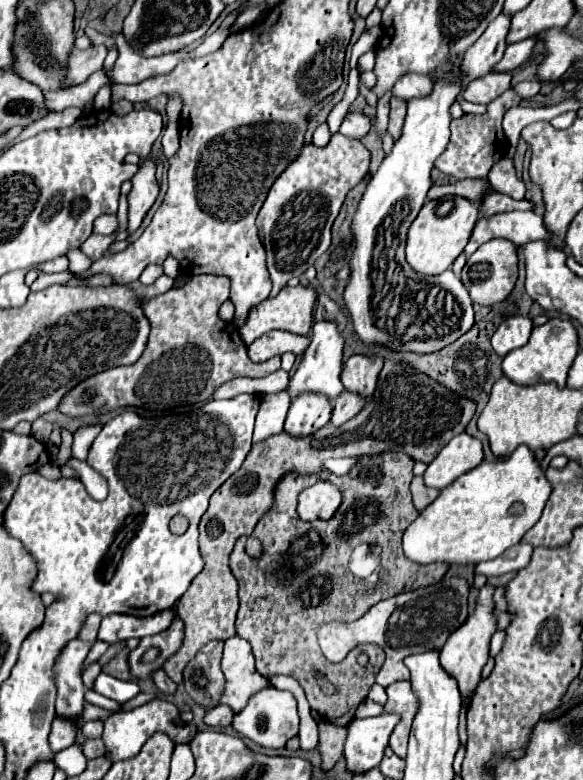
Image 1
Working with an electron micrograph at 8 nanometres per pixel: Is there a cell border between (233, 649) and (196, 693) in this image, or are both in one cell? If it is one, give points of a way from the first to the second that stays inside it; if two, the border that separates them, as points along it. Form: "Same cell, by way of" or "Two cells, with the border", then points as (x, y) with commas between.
Two cells, with the border (220, 703), (221, 697), (223, 697), (223, 693), (225, 692), (226, 685), (226, 679), (221, 669), (221, 659), (223, 656), (224, 647), (223, 641)

